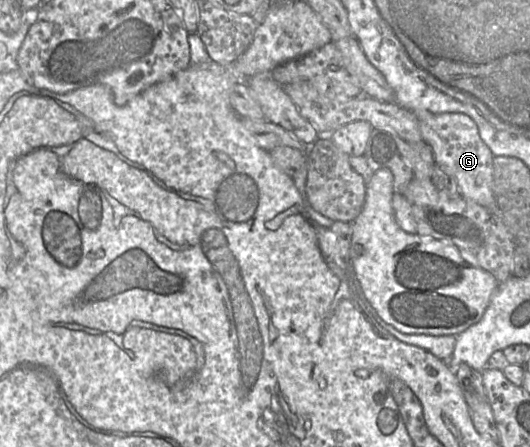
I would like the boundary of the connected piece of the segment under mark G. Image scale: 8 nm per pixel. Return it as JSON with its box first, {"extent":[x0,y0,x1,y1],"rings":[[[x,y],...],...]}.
{"extent":[413,110,498,216],"rings":[[[415,110],[413,113],[419,122],[424,141],[433,151],[435,164],[456,179],[460,195],[498,216],[493,193],[494,155],[481,139],[476,123],[462,113],[433,114],[426,110]]]}

